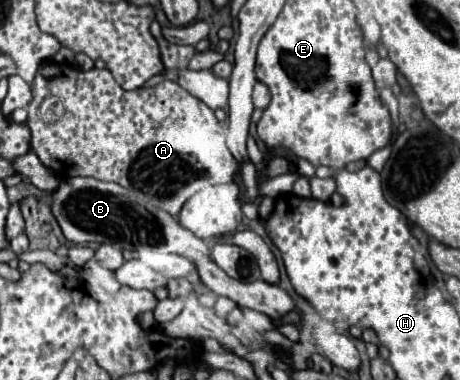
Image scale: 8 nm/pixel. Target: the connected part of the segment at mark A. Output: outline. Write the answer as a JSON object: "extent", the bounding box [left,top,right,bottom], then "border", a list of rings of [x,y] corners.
{"extent":[27,61,239,217],"border":[[[49,61],[39,67],[31,89],[33,99],[27,105],[31,147],[41,163],[59,179],[81,175],[99,181],[113,181],[125,189],[139,191],[151,205],[177,217],[185,201],[199,187],[231,183],[239,171],[239,163],[227,149],[225,129],[217,121],[213,109],[175,81],[161,81],[155,87],[125,91],[107,69],[93,67],[81,71],[77,67],[61,67]]]}

